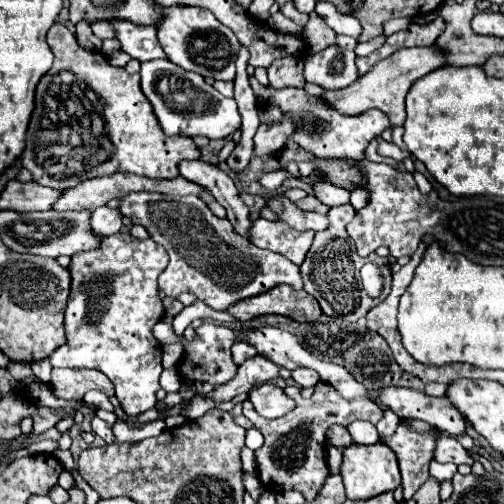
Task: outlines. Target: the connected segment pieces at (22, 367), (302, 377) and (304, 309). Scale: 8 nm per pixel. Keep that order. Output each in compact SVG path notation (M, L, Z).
M8 363L6 369L10 371L10 375L12 375L16 381L22 381L22 379L26 379L26 377L32 375L32 369L30 369L28 363Z
M300 367L300 369L292 371L292 379L300 387L314 387L320 381L320 375L316 375L316 371L312 371L312 369Z
M280 285L272 287L272 291L266 291L264 295L254 295L252 299L242 299L240 303L234 303L228 313L238 317L240 321L250 321L266 313L280 313L296 321L316 321L322 309L318 301L306 291L296 291L292 287Z

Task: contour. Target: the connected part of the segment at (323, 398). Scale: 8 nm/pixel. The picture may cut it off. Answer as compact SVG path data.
M318 383L310 399L302 399L298 393L298 387L288 387L286 395L296 401L296 409L294 413L288 413L278 419L264 419L256 413L256 409L248 401L244 403L244 415L264 435L264 445L254 451L258 477L262 485L272 493L296 489L306 497L306 501L312 501L316 497L316 491L322 487L324 479L328 477L328 467L324 461L326 429L334 423L350 425L356 419L364 419L376 425L384 417L384 411L370 399L344 401L328 383Z

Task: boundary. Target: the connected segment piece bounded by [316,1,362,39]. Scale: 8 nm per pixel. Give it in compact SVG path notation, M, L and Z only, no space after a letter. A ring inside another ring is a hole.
M316 1L316 13L326 21L328 27L332 27L336 33L342 33L342 35L350 35L350 37L358 37L362 27L358 23L356 17L352 15L342 15L338 13L336 7L332 7L332 3L326 3L326 1Z

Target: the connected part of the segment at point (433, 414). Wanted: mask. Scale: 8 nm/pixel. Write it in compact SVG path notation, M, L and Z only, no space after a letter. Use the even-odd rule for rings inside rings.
M382 387L374 393L376 403L392 409L402 419L422 419L454 437L466 429L466 419L448 397L430 397L406 387Z

